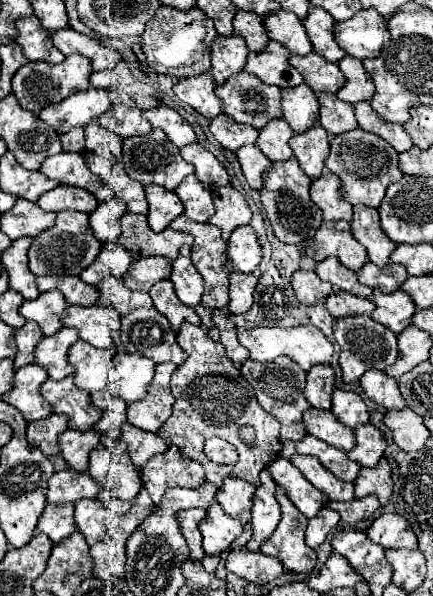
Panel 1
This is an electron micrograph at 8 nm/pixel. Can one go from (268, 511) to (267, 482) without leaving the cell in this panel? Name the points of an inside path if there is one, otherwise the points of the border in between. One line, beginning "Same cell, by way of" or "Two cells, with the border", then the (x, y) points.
Same cell, by way of (267, 497)

